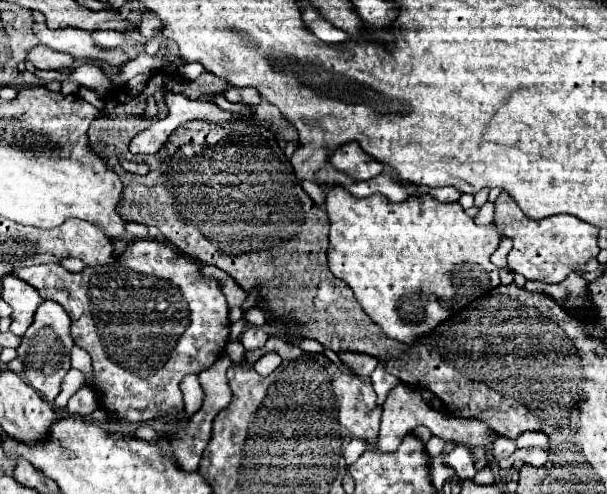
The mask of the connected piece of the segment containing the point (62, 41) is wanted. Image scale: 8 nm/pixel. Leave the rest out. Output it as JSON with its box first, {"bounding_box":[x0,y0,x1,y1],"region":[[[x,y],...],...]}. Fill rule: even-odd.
{"bounding_box":[34,24,128,66],"region":[[[34,24],[34,36],[40,40],[40,44],[56,50],[72,54],[74,58],[90,58],[90,60],[104,60],[112,66],[120,66],[128,60],[128,54],[124,54],[120,48],[114,50],[102,50],[96,48],[90,34],[84,30],[52,30],[46,24]]]}

